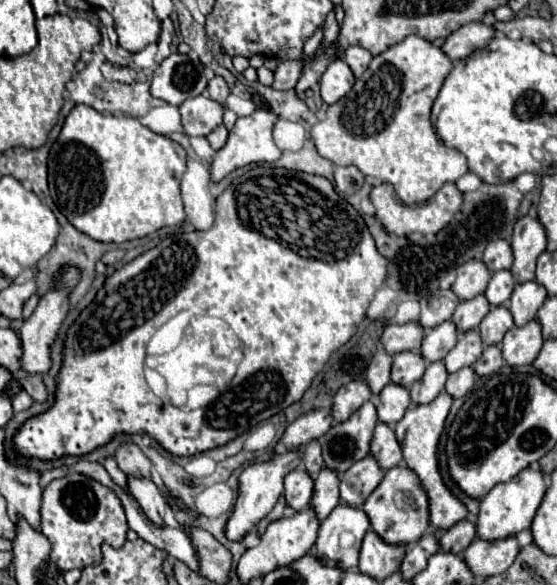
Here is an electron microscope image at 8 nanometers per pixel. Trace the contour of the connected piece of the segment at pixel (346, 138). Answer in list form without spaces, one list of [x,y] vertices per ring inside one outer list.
[[[418,35],[376,55],[350,93],[330,105],[326,119],[312,127],[318,153],[334,165],[354,165],[364,175],[392,183],[408,205],[430,199],[446,181],[456,181],[468,171],[466,157],[446,147],[430,123],[432,103],[452,67],[440,47]]]

